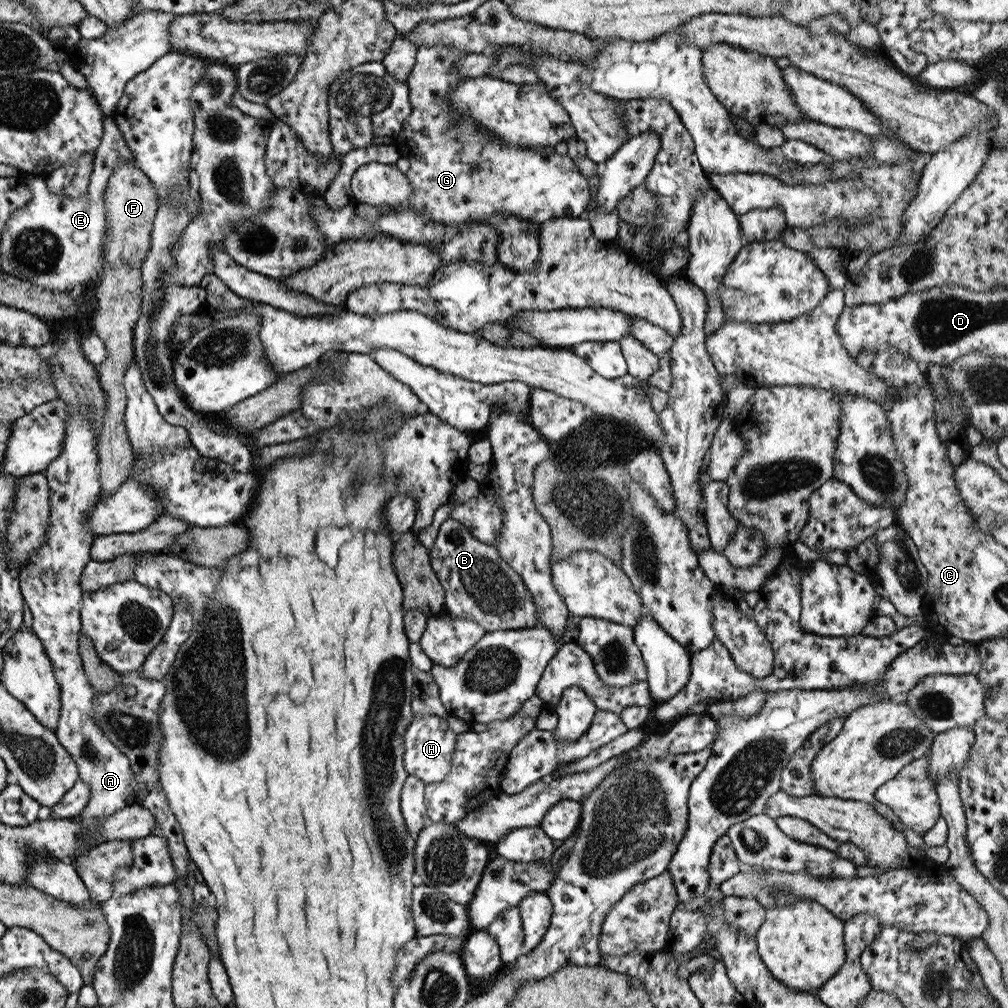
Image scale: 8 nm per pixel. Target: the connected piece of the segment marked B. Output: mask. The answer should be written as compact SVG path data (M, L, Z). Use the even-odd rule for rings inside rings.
M444 520L429 553L432 570L446 591L445 611L452 616L479 622L486 632L539 625L537 606L520 575L498 554L496 546L474 538L461 522Z

